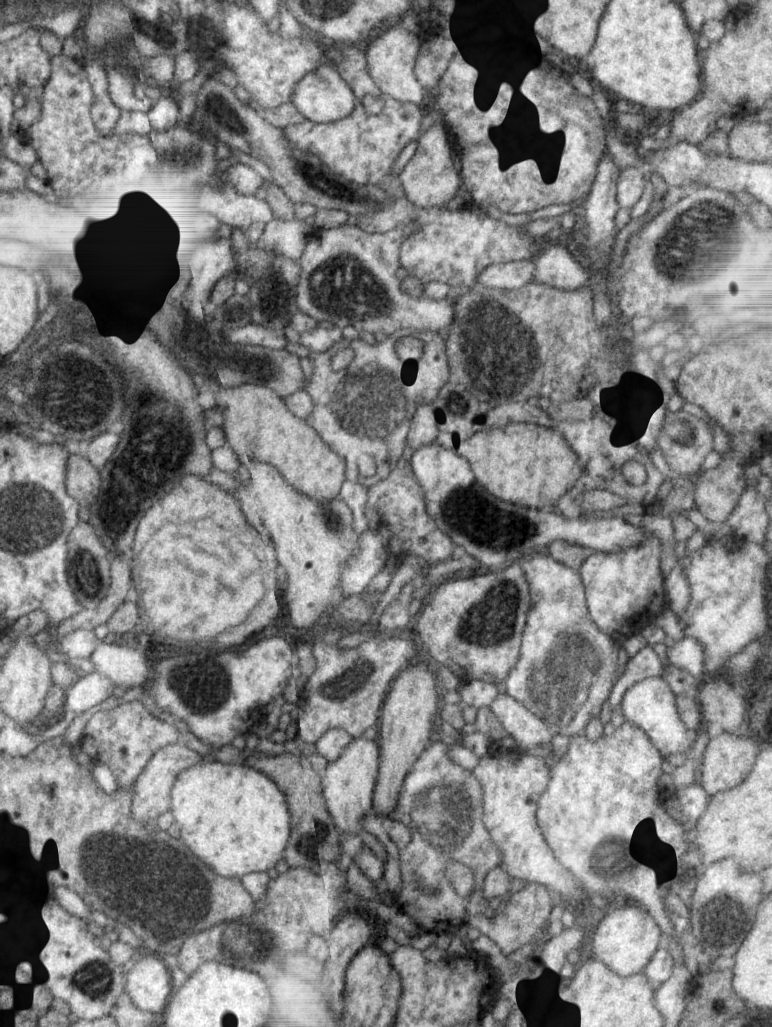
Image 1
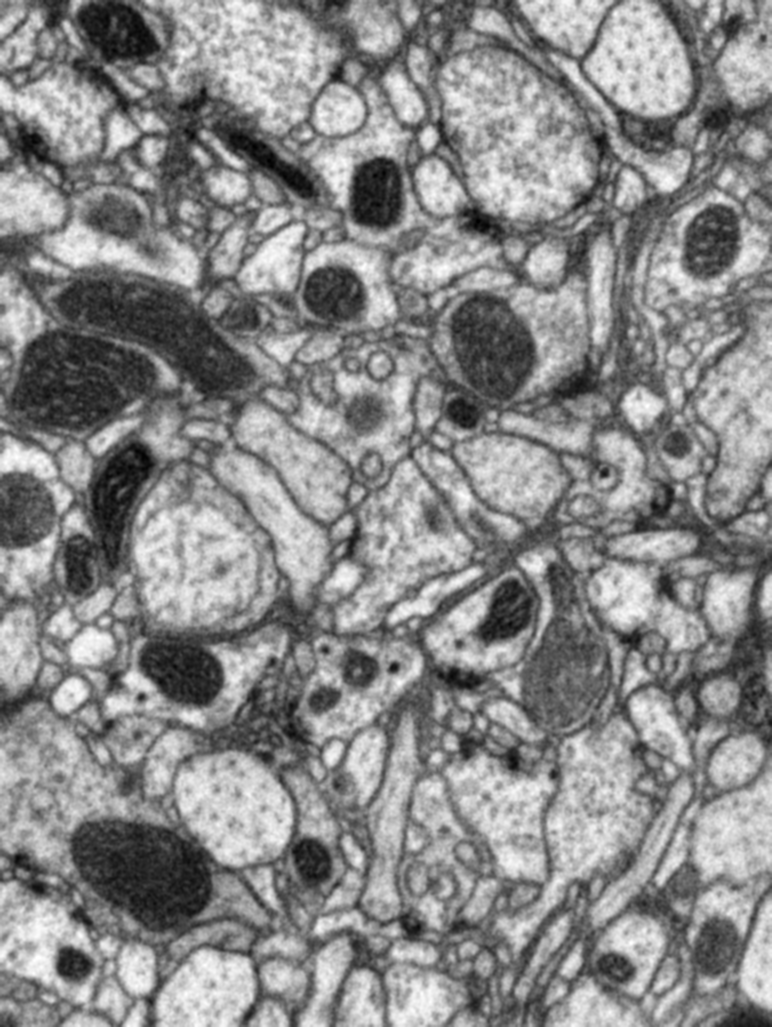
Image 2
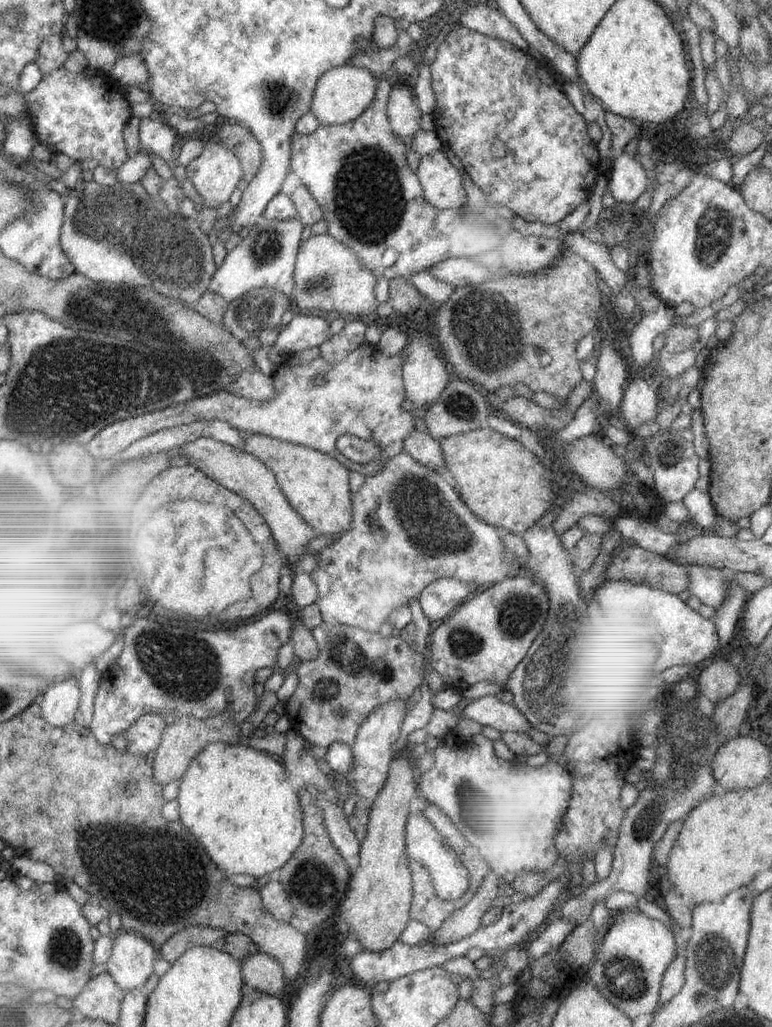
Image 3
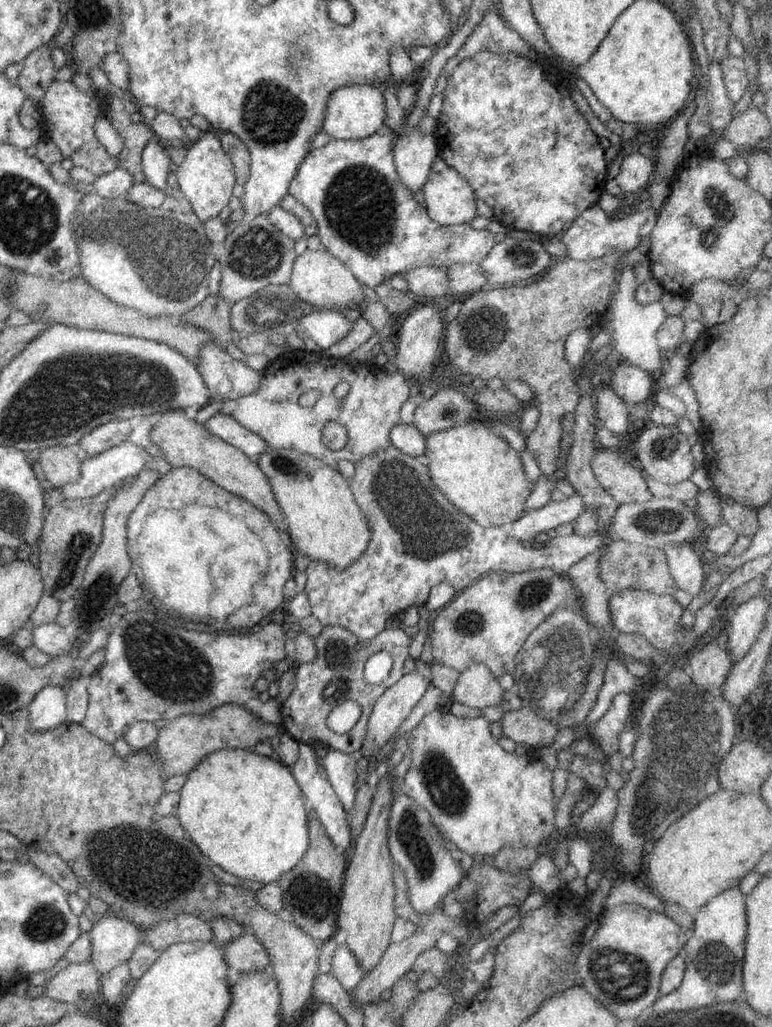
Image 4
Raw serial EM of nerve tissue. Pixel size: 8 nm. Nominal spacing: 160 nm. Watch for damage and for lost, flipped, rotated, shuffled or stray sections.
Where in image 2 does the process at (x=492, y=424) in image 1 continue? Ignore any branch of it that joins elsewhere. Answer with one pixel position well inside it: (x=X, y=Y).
(x=576, y=437)

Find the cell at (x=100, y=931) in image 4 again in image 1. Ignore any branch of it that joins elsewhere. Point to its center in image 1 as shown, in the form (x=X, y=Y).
(x=149, y=983)

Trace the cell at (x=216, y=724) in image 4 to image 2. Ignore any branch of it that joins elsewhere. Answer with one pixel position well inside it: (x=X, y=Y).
(x=179, y=743)

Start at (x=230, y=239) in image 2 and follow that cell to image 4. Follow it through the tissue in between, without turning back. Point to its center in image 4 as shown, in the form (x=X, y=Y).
(x=194, y=41)

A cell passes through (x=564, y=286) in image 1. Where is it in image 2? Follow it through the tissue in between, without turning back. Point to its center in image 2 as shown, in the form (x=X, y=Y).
(x=546, y=267)

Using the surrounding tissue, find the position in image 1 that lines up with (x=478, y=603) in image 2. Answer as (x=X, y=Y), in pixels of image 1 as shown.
(x=476, y=594)

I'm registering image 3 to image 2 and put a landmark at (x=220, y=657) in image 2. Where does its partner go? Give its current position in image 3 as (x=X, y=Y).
(x=225, y=651)

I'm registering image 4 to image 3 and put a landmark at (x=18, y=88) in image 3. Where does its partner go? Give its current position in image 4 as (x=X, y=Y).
(x=12, y=92)

